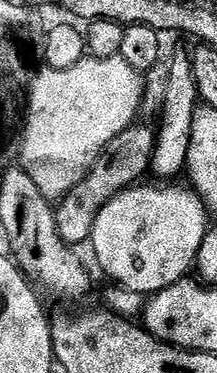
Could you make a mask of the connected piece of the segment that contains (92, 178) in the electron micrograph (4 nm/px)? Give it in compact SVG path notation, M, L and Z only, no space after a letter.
M134 123L127 131L115 135L111 143L107 143L105 152L93 164L91 171L71 192L60 198L59 209L63 214L63 236L67 244L80 247L93 236L94 221L99 211L115 195L125 189L131 189L142 180L144 173L148 174L153 159L153 148L157 142L156 132L152 128Z

